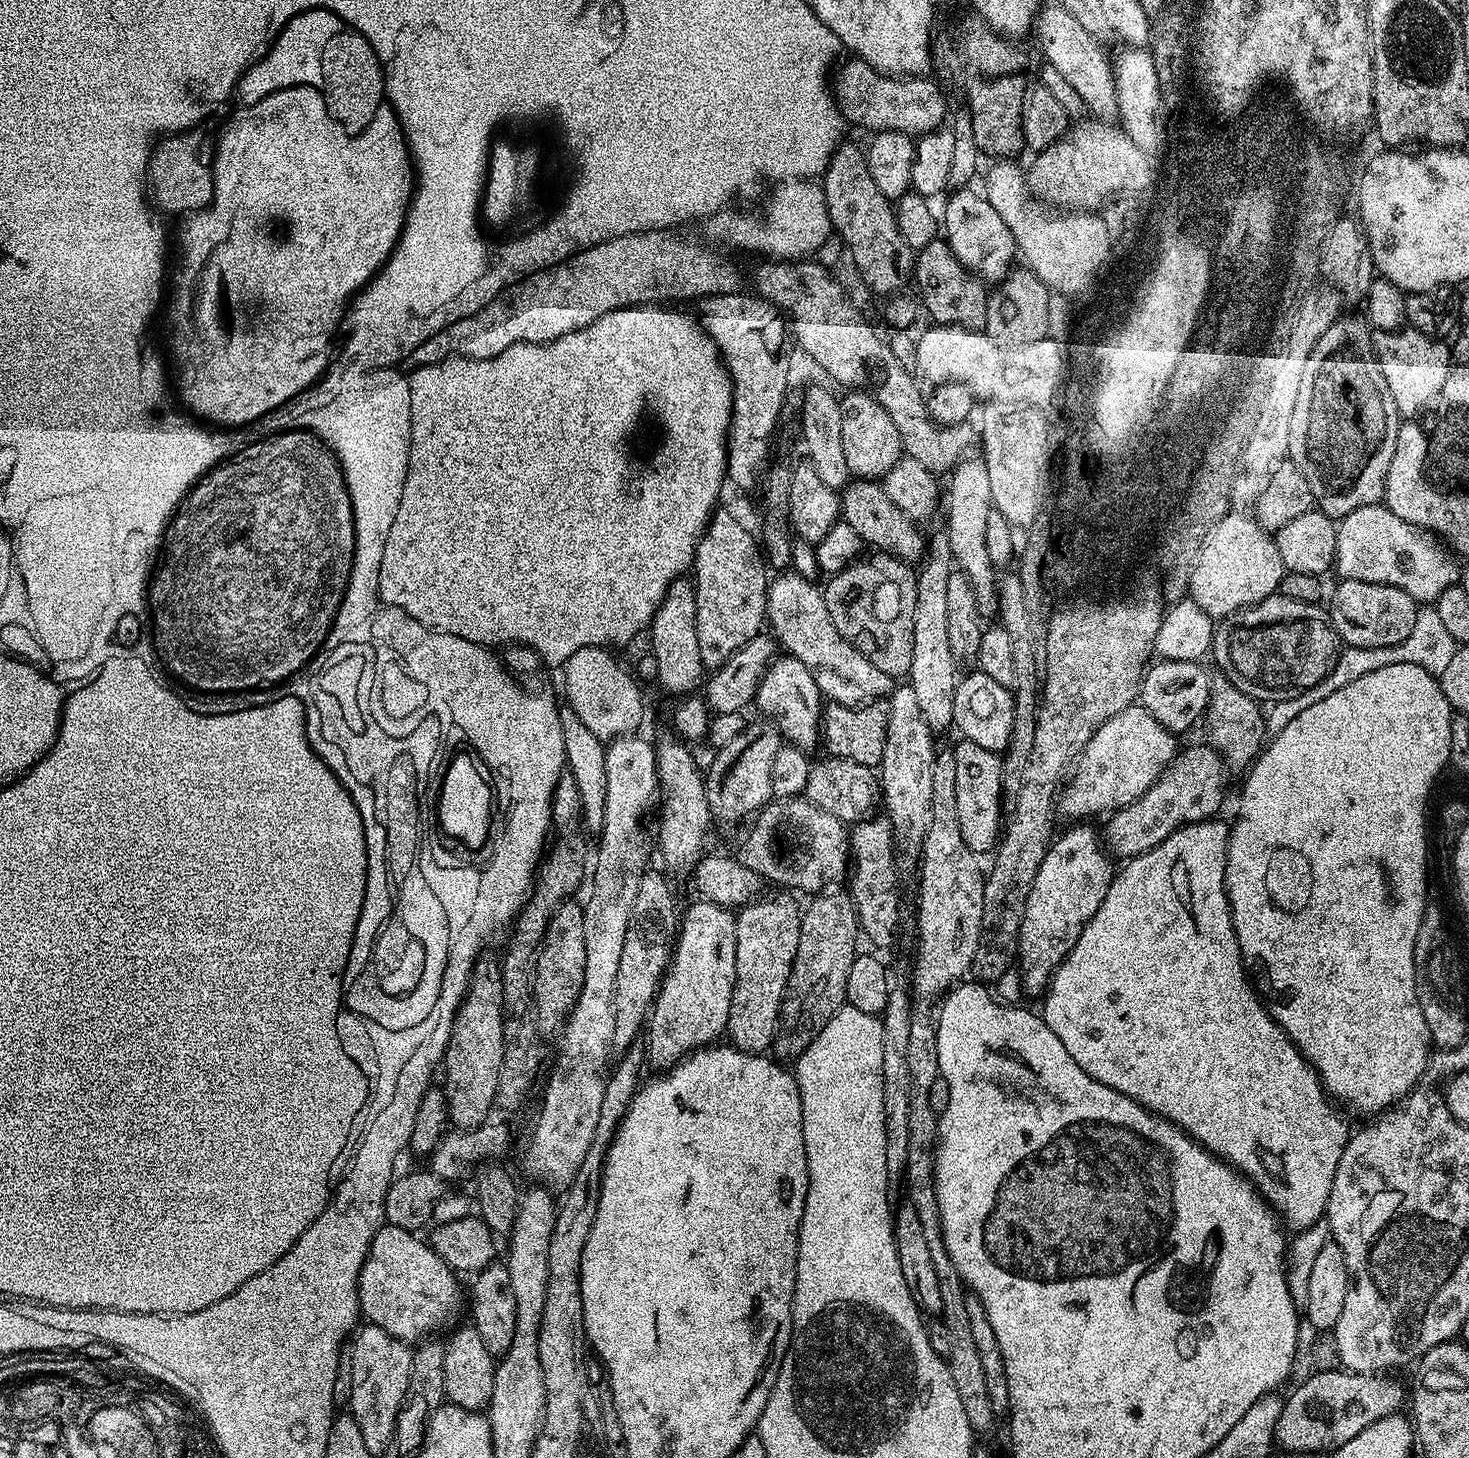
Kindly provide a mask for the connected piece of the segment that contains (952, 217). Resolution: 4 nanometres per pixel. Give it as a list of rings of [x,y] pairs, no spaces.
[[[979,191],[966,196],[964,208],[942,208],[942,236],[948,241],[952,256],[985,285],[995,286],[1013,271],[1012,259],[1018,256],[1014,236],[1002,222],[1002,214]]]

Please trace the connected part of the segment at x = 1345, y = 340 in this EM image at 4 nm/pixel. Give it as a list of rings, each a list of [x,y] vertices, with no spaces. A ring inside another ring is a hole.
[[[1341,315],[1330,330],[1318,338],[1306,362],[1290,425],[1288,459],[1302,470],[1310,490],[1314,490],[1315,507],[1330,517],[1343,518],[1362,506],[1381,503],[1401,427],[1400,411],[1394,406],[1390,386],[1386,386],[1386,378],[1382,378],[1380,359],[1372,349],[1372,332],[1367,319]]]

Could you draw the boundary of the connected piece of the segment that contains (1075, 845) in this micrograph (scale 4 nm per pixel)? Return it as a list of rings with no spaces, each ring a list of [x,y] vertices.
[[[1076,822],[1068,828],[1052,845],[1047,847],[1048,860],[1044,868],[1038,866],[1038,874],[1034,878],[1034,886],[1030,886],[1028,901],[1024,907],[1024,917],[1020,927],[1020,954],[1018,971],[1023,980],[1023,991],[1043,993],[1047,989],[1052,973],[1064,960],[1065,956],[1074,950],[1074,942],[1082,934],[1086,922],[1094,918],[1094,910],[1102,906],[1102,898],[1106,898],[1106,890],[1110,890],[1114,875],[1113,857],[1100,845],[1100,836],[1091,828],[1091,823]]]

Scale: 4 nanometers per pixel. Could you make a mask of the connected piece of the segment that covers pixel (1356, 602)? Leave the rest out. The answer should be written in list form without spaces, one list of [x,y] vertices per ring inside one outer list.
[[[1361,580],[1339,581],[1336,593],[1332,596],[1330,608],[1330,628],[1341,641],[1352,648],[1366,650],[1394,647],[1406,641],[1414,629],[1418,602],[1398,586],[1375,584]]]

